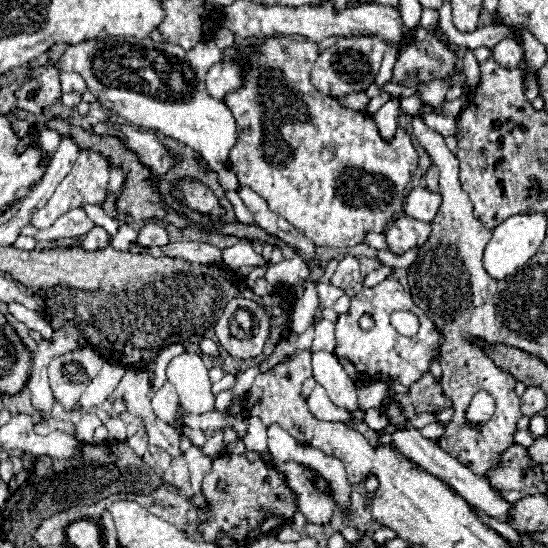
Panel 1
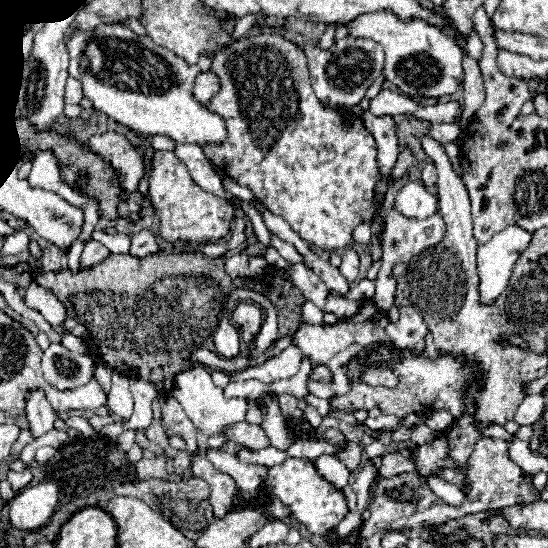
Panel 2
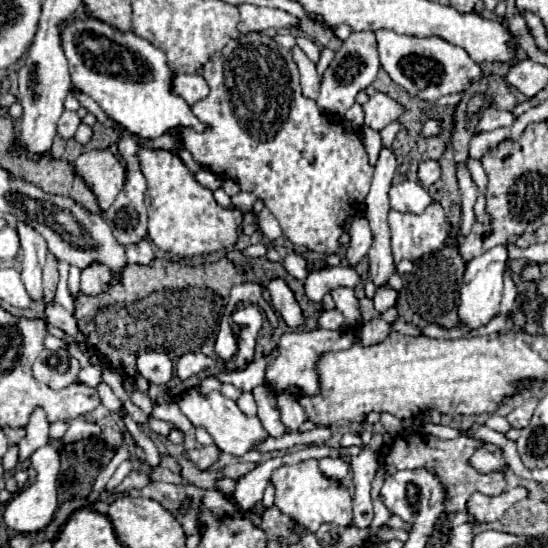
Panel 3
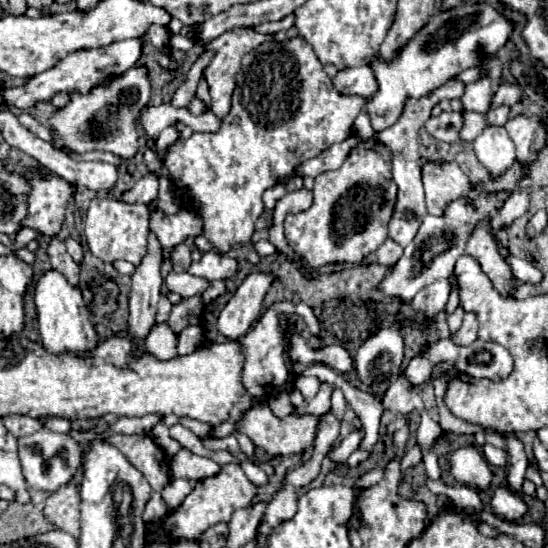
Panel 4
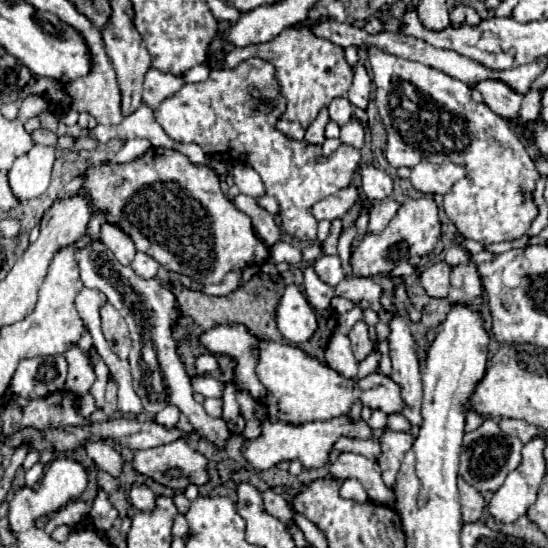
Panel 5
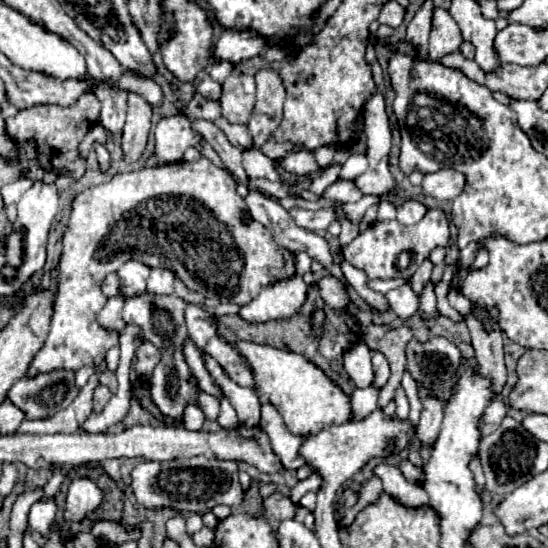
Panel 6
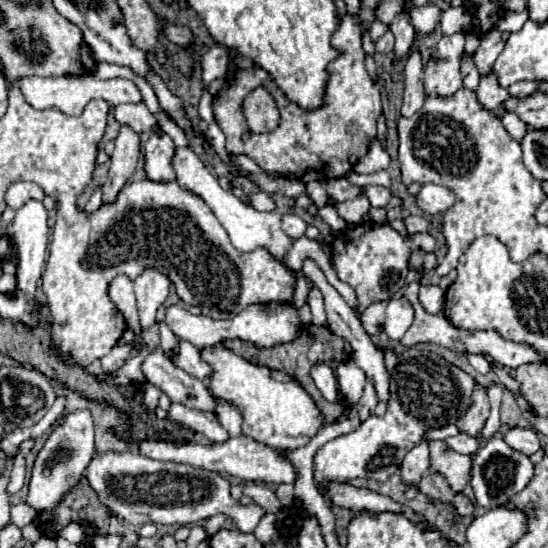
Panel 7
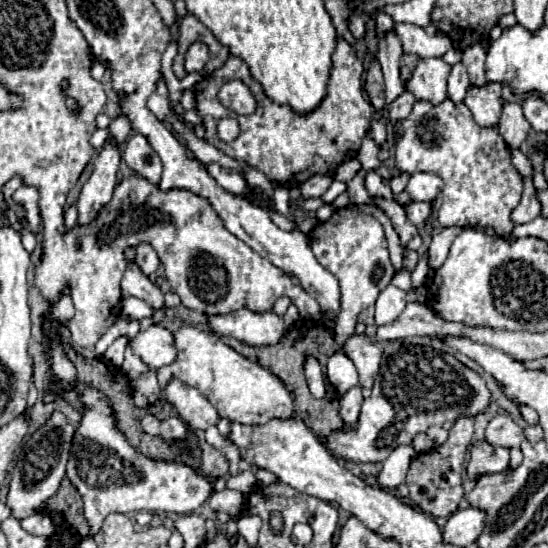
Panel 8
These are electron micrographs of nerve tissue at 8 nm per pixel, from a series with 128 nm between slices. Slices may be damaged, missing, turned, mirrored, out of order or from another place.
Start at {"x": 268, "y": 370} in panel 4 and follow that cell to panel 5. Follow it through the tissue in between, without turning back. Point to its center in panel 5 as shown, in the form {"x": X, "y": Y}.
{"x": 236, "y": 341}

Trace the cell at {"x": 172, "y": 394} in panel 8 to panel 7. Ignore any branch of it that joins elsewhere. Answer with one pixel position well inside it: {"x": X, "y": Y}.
{"x": 183, "y": 390}

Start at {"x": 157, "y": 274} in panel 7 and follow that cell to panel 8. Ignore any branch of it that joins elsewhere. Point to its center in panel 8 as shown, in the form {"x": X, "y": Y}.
{"x": 146, "y": 256}

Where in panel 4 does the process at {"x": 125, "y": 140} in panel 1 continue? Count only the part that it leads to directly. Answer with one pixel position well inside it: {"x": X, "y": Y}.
{"x": 443, "y": 181}

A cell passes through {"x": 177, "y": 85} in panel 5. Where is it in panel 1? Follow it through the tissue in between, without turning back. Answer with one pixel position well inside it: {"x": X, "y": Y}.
{"x": 227, "y": 76}

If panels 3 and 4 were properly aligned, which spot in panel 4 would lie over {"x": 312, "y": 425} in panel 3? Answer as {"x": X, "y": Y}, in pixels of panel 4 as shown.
{"x": 224, "y": 423}

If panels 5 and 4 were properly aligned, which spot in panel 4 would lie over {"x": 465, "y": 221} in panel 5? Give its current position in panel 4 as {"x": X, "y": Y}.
{"x": 66, "y": 223}

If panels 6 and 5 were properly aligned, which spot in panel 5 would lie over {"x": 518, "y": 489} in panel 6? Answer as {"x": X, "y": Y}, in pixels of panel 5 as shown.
{"x": 493, "y": 490}

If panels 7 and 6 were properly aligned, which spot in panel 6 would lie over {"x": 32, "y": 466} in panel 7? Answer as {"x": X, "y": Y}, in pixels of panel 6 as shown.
{"x": 44, "y": 465}

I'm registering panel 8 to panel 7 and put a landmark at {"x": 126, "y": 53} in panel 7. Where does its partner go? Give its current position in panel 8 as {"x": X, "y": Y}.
{"x": 116, "y": 38}

